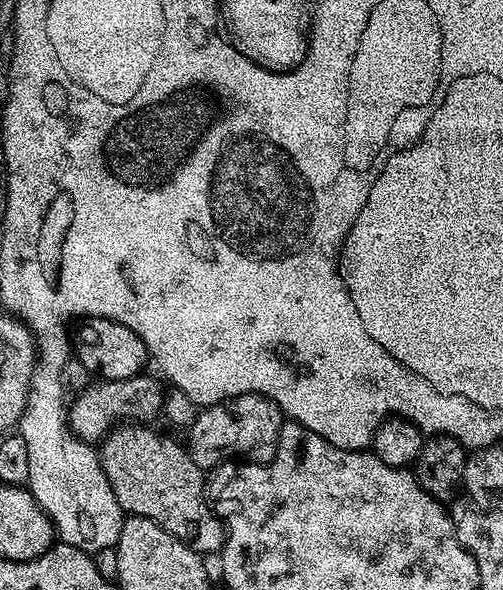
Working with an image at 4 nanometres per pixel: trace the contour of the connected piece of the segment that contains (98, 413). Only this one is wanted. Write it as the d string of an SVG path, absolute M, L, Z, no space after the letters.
M139 374L123 380L90 382L94 384L88 385L75 400L69 401L68 423L71 432L83 442L98 442L119 422L154 422L150 420L161 414L162 403L167 403L168 396L164 390L162 393L163 381L157 375L146 375Z

